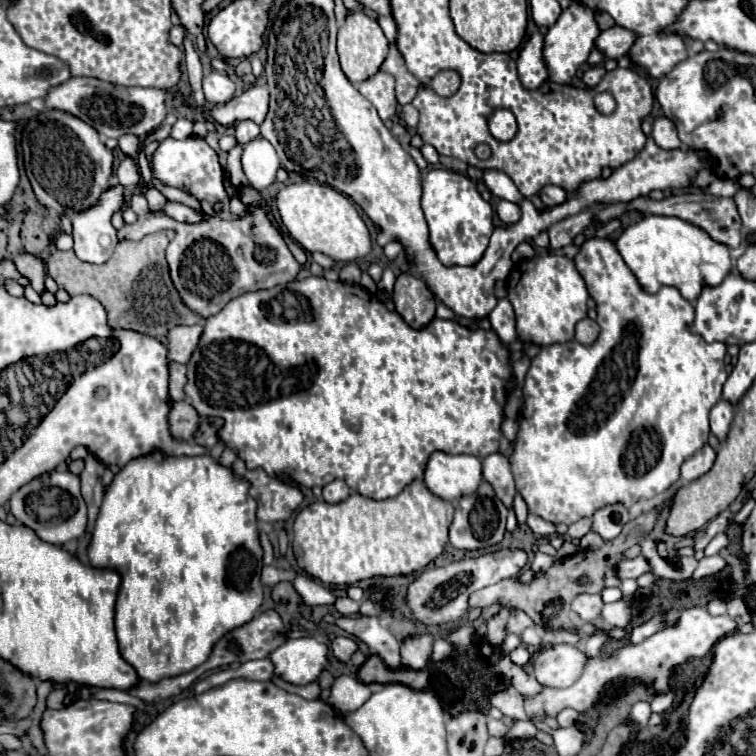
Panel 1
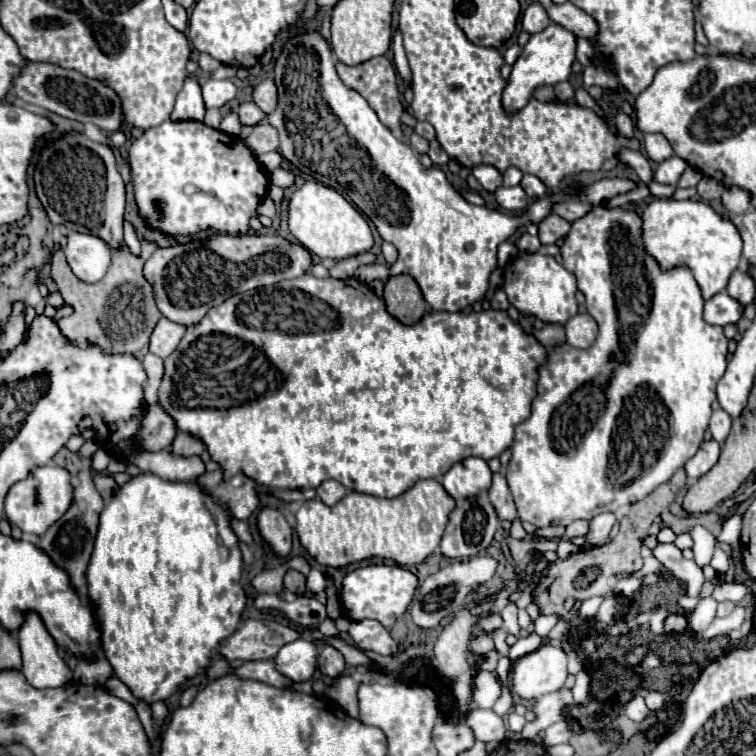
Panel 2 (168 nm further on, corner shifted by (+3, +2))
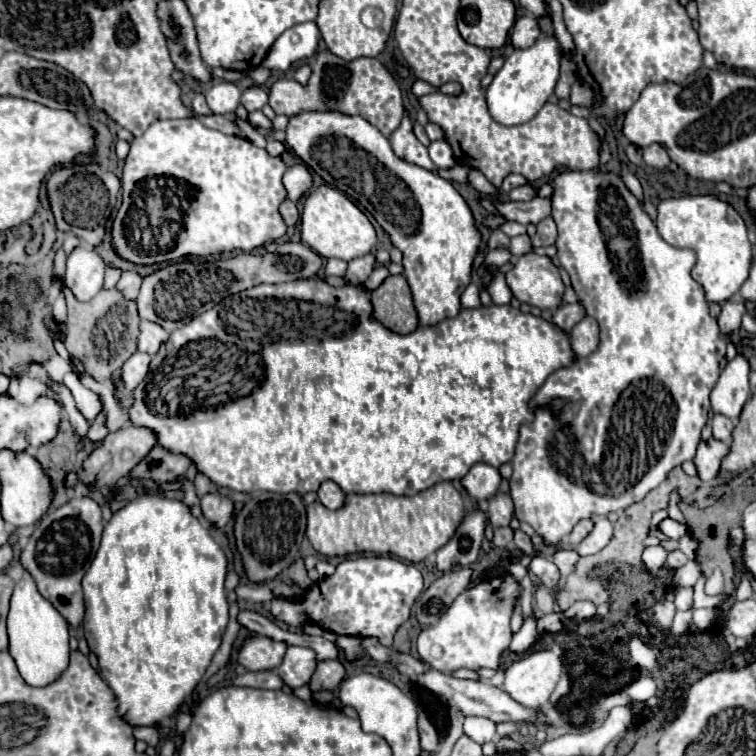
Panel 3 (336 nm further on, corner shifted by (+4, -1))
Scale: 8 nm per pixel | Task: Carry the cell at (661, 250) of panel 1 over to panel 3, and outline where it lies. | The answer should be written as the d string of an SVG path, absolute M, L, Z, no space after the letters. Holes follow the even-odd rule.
M683 196L667 198L657 206L657 230L665 242L677 248L691 248L697 256L693 268L693 278L703 286L707 302L725 304L733 298L745 278L749 276L749 266L753 262L753 246L747 236L747 226L737 210L717 196Z

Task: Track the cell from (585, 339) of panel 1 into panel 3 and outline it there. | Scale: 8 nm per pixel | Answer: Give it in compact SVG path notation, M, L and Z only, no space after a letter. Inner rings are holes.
M585 316L573 330L571 330L571 344L579 358L589 356L599 346L599 326L595 318Z

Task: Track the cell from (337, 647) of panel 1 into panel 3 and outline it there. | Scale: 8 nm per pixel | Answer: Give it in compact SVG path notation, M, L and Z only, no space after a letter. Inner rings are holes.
M325 660L317 664L317 670L309 682L311 692L319 690L335 690L345 676L345 668L339 660Z

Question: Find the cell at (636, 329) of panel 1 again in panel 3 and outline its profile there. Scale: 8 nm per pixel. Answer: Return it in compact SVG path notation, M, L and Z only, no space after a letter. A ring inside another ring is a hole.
M599 168L593 170L565 170L559 172L553 180L553 194L551 194L551 216L557 224L559 236L557 236L557 258L561 262L561 266L567 270L567 274L571 276L571 284L573 290L577 292L579 301L583 304L587 316L593 316L599 322L601 328L601 344L599 350L593 352L587 358L577 358L569 368L561 368L557 372L553 372L543 386L539 388L539 392L535 394L531 408L535 410L535 418L533 422L527 422L521 426L521 436L517 442L517 450L513 456L513 476L509 480L511 484L511 498L515 504L515 516L519 520L525 520L533 526L533 530L543 538L543 544L547 546L557 546L571 530L573 526L581 520L581 518L593 518L593 516L607 516L609 512L617 512L617 510L625 510L627 506L639 502L645 498L647 492L651 492L653 488L657 488L665 476L669 474L671 468L681 466L685 460L693 460L697 444L701 442L701 428L707 424L709 418L709 394L721 374L719 370L719 360L725 356L725 346L727 340L721 336L717 320L709 316L709 306L705 300L705 292L701 288L701 284L697 284L691 278L691 268L695 266L695 254L691 250L681 250L675 246L669 246L659 234L657 228L653 224L653 220L647 216L647 212L641 208L639 200L629 192L629 188L623 184L621 174L615 172L601 172ZM553 398L565 398L567 404L563 408L563 412L559 416L555 416L549 410L549 400ZM583 436L591 438L591 446L585 448L581 444ZM613 454L625 454L625 460L615 464L613 462ZM577 458L585 460L585 474L579 474L577 480Z

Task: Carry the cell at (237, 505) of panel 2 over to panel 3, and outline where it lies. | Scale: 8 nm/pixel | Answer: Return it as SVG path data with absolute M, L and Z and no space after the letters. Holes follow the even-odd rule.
M205 494L201 498L201 514L209 524L225 528L225 524L233 516L233 502L221 494Z

